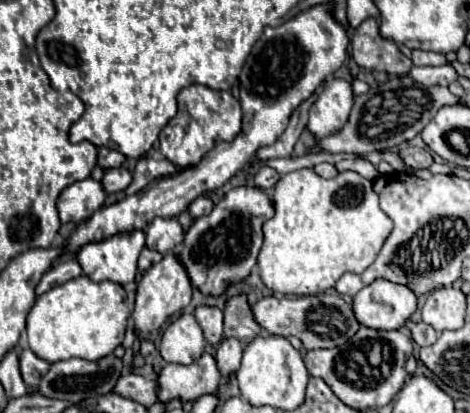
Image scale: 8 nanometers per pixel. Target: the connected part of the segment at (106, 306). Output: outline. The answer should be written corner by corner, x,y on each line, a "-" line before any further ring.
82,274
70,282
54,286
36,300
26,320
28,344
32,352
46,362
68,358
96,362
98,358
112,354
114,348
122,344
130,312
126,292
120,284
108,280
94,282

